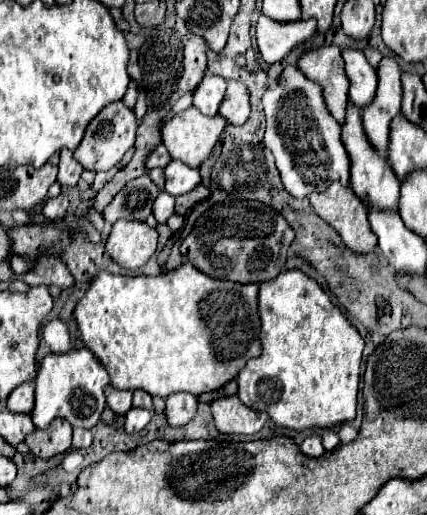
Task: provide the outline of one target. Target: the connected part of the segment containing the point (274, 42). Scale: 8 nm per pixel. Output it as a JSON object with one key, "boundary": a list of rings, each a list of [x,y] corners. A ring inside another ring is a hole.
{"boundary":[[[259,16],[257,22],[257,44],[265,64],[281,62],[295,46],[305,44],[317,32],[317,24],[297,22],[297,24],[273,24],[273,20]]]}

